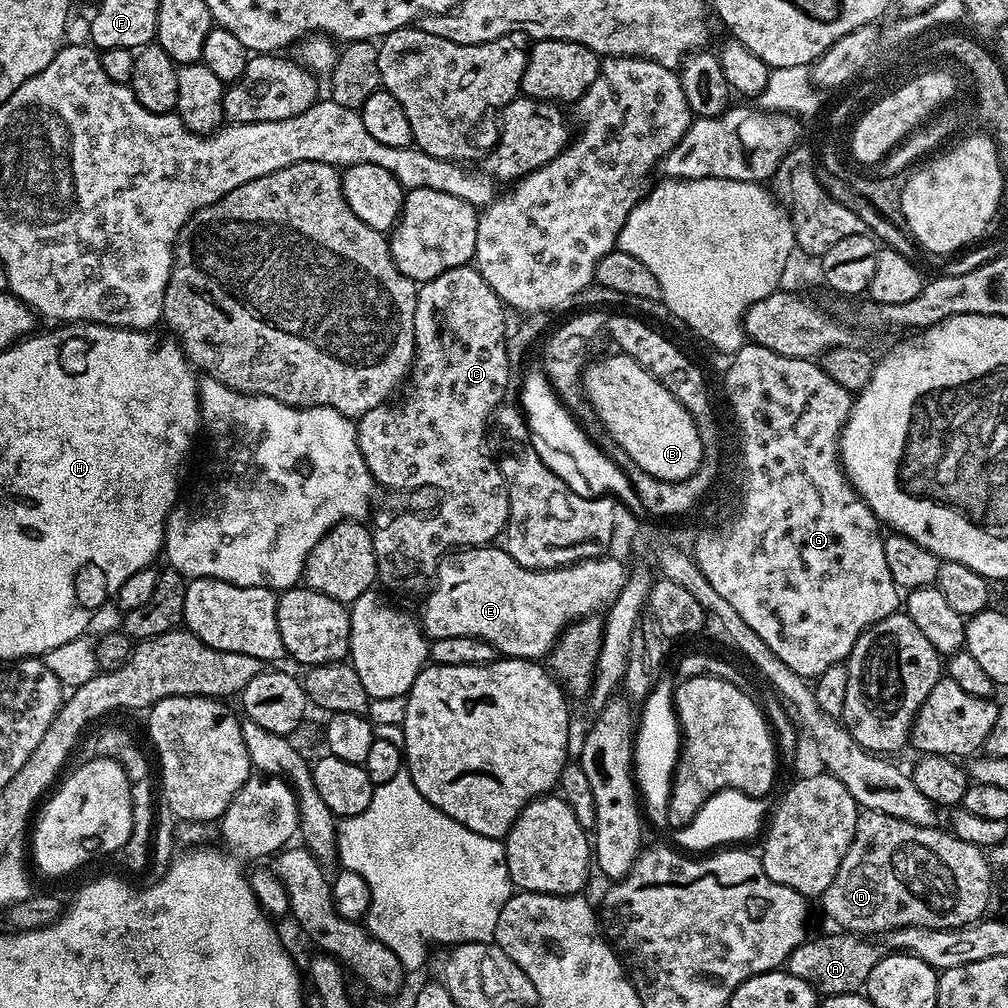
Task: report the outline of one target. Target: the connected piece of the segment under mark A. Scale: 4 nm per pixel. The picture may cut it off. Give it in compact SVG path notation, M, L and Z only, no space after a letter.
M832 930L829 936L816 936L806 939L793 950L786 961L786 971L794 978L802 978L821 997L851 996L859 993L867 985L870 970L878 966L886 952L875 939L864 934L853 934L843 930Z

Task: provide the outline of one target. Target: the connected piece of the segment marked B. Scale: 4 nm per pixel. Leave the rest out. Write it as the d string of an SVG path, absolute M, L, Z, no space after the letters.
M623 354L615 355L608 356L605 360L593 359L583 372L584 395L593 404L602 426L609 432L614 443L630 454L637 469L670 484L691 481L706 460L701 425L686 410L686 406L682 406L678 398L674 398L674 394L670 394L670 390L666 390L666 386L658 382L658 378L654 378L638 362L634 362L634 358Z

